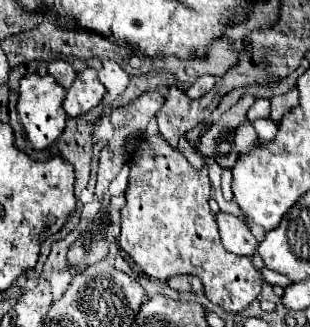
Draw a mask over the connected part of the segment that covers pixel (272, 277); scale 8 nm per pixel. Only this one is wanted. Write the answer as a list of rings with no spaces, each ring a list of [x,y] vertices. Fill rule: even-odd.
[[[265,266],[261,269],[261,273],[264,277],[264,280],[269,285],[279,285],[284,288],[292,284],[292,281],[290,281],[286,276],[275,271],[272,271],[271,269],[268,269]]]

